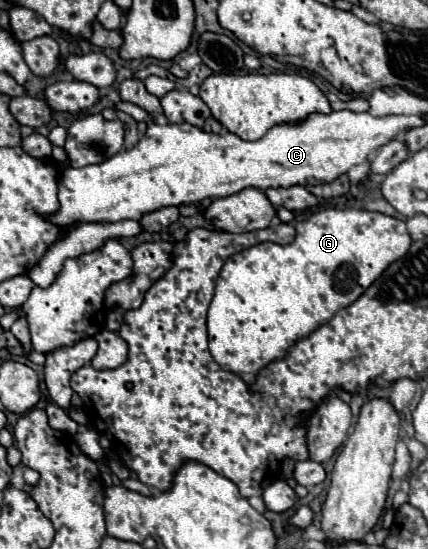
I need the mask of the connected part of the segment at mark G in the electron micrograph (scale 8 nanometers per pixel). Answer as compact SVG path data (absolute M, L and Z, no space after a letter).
M324 208L320 209L320 212L316 212L316 214L312 214L308 220L296 222L296 240L292 244L280 246L280 244L274 244L274 242L262 242L262 244L256 244L252 248L246 248L246 250L234 254L234 256L230 256L226 260L224 268L220 270L220 276L218 276L218 282L216 282L216 294L214 294L214 298L210 302L210 308L208 308L208 348L210 348L212 358L224 370L230 370L230 372L238 374L240 378L244 378L244 382L252 384L256 380L256 374L258 374L260 368L264 368L272 360L282 358L294 342L306 338L312 330L316 330L318 326L326 324L338 310L342 310L348 304L352 304L392 262L400 260L408 252L410 244L412 244L412 238L410 238L410 234L406 230L404 220L386 216L382 212L366 212L366 210L356 208Z

